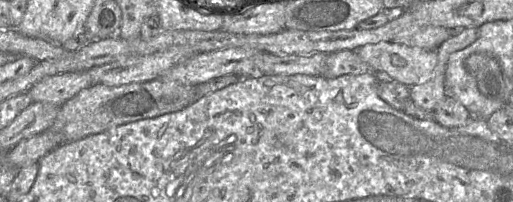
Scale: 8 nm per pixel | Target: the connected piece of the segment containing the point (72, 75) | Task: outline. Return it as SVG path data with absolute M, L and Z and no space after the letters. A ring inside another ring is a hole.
M71 71L46 77L27 92L33 102L62 106L82 89L93 85L93 80L86 71Z

